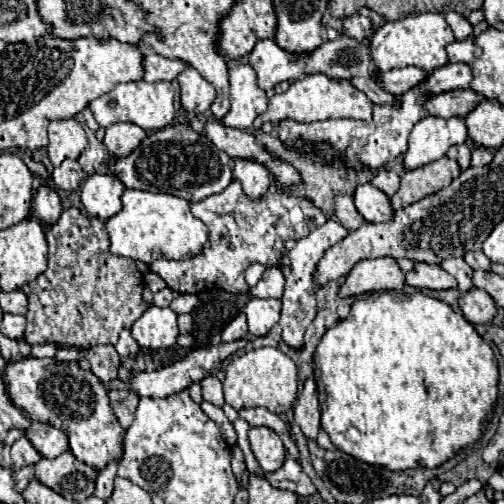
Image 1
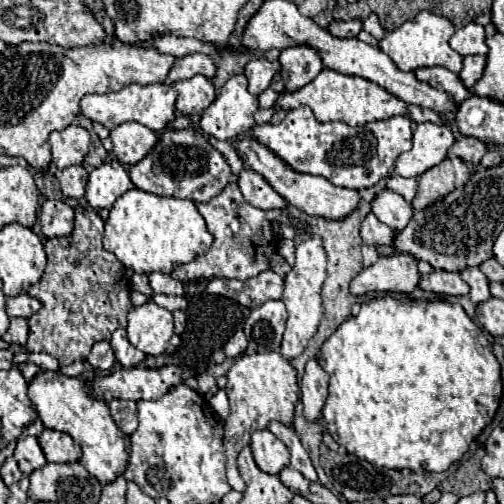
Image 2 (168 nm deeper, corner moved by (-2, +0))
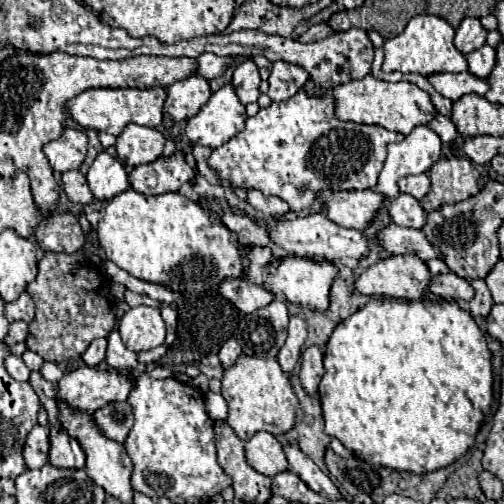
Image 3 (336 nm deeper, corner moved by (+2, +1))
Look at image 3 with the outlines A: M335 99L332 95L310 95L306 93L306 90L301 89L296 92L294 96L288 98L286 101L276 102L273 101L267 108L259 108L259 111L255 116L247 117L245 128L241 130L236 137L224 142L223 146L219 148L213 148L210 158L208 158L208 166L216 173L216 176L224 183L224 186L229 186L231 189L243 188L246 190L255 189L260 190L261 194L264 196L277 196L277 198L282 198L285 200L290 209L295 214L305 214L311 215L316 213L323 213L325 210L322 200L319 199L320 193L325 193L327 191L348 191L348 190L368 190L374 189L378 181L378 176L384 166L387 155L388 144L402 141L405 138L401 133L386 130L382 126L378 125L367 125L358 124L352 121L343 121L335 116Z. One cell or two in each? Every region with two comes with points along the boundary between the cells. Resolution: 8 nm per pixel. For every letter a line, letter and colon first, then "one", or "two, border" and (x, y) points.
A: one

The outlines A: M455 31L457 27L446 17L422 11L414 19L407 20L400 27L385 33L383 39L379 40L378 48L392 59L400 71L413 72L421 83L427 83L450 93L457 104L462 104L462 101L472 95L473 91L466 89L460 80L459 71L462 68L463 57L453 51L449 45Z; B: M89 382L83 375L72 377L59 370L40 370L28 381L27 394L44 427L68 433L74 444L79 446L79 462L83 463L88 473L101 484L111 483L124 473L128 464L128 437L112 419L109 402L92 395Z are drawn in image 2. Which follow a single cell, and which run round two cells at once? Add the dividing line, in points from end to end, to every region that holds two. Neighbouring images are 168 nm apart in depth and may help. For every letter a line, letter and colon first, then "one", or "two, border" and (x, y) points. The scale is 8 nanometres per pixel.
A: two, border (413, 72), (422, 66), (439, 65), (458, 74)
B: one

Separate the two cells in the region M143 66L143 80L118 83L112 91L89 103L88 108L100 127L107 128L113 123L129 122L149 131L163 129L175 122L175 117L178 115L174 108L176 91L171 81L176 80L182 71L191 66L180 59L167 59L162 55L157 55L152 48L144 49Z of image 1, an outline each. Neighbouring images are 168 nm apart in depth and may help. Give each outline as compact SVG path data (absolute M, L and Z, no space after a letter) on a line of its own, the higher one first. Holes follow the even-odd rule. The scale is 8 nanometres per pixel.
M152 48L144 49L144 75L143 81L154 83L157 81L174 81L178 75L190 68L189 63L180 59L167 59L157 55Z
M141 80L118 83L112 91L93 99L88 108L93 113L94 120L103 128L113 123L129 122L147 131L163 129L175 122L178 115L174 108L174 90L174 85L169 81L148 83Z

